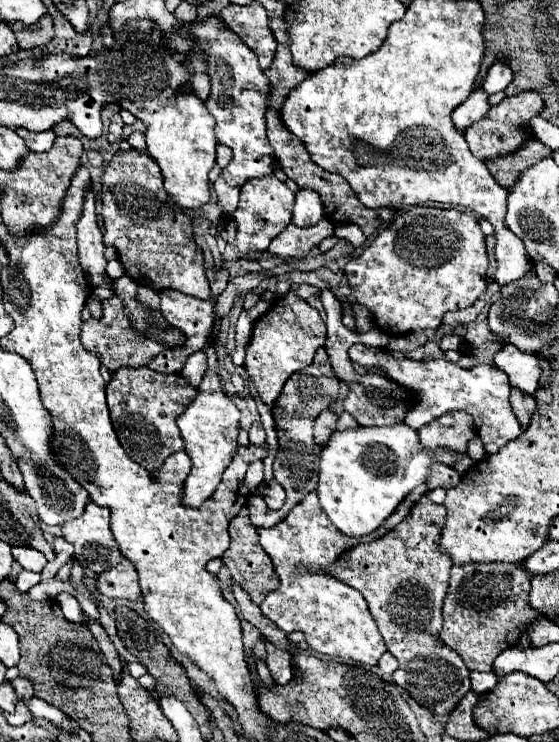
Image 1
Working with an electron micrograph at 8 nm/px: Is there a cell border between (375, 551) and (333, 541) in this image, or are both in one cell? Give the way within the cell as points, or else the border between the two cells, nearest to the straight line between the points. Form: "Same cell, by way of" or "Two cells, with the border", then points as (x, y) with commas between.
Two cells, with the border (351, 586), (330, 574), (329, 569), (333, 567), (336, 560), (344, 552), (358, 544), (370, 543), (385, 536), (402, 522)

